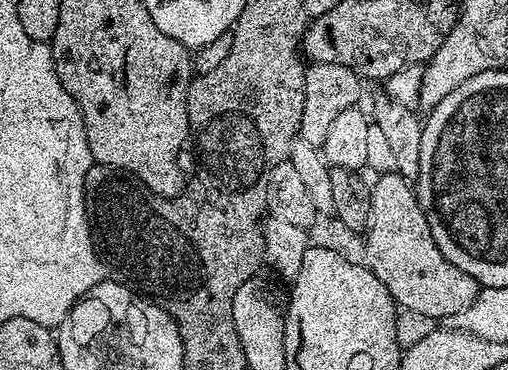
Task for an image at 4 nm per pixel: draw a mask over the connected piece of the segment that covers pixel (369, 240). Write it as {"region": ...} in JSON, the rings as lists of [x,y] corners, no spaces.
{"region":[[[397,172],[383,174],[377,180],[379,182],[373,183],[370,191],[370,222],[364,231],[365,265],[377,276],[380,284],[388,288],[401,309],[421,312],[423,316],[432,316],[436,320],[444,320],[453,313],[464,312],[478,296],[478,282],[472,280],[468,272],[460,272],[460,268],[456,268],[456,264],[449,262],[444,252],[436,248],[436,240],[432,240],[432,228],[428,228],[428,220],[420,208],[413,185]]]}

